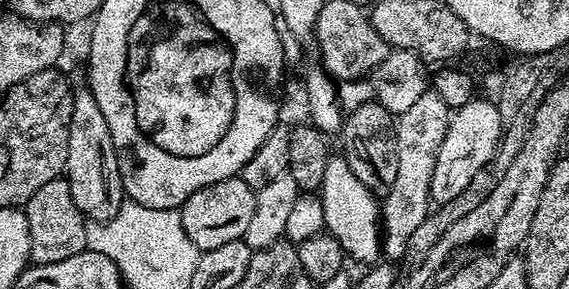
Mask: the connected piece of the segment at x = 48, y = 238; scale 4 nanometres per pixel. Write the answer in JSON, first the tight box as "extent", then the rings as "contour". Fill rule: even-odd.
{"extent":[24,176,88,265],"contour":[[[61,176],[47,184],[42,184],[42,187],[34,192],[34,196],[25,203],[24,211],[29,228],[29,259],[35,265],[57,263],[87,249],[88,222],[75,204],[70,193],[69,182],[65,177]]]}

